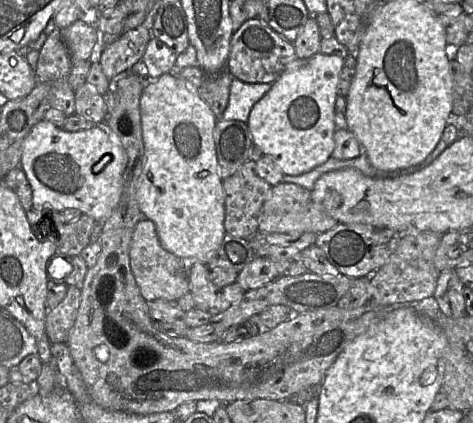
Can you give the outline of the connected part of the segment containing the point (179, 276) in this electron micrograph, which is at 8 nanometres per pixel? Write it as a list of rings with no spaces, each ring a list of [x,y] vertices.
[[[143,219],[136,224],[129,255],[132,273],[146,301],[158,299],[177,301],[186,293],[190,293],[187,261],[162,247],[153,221]]]

